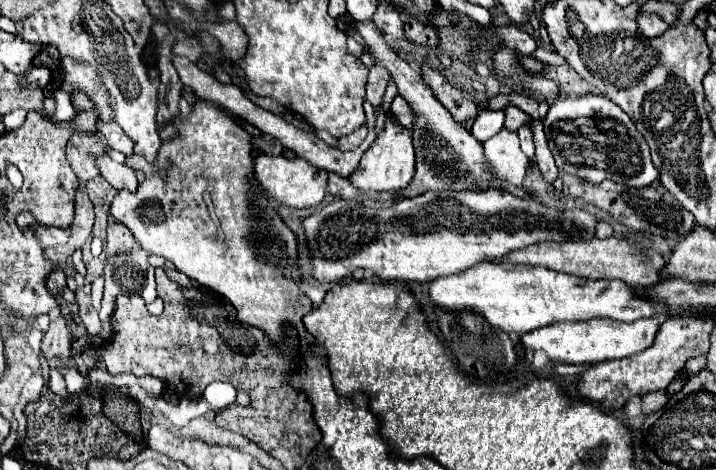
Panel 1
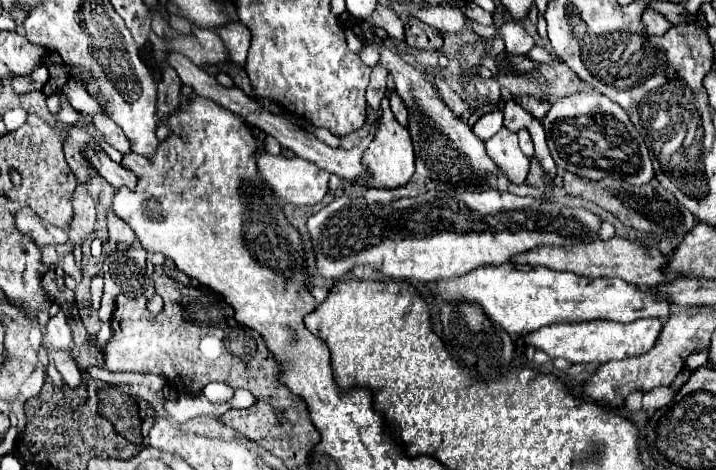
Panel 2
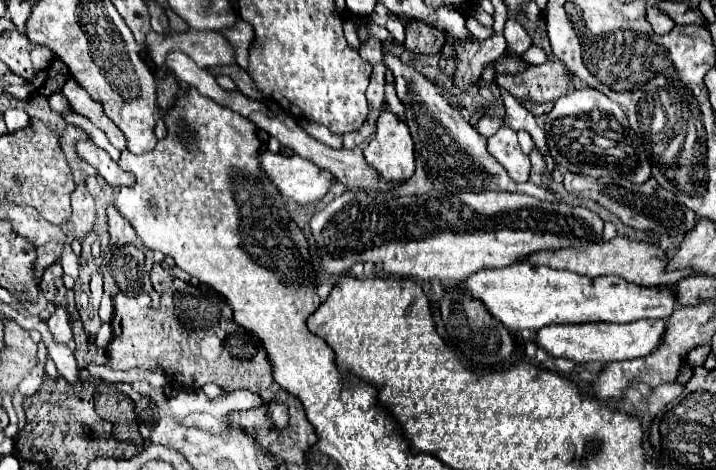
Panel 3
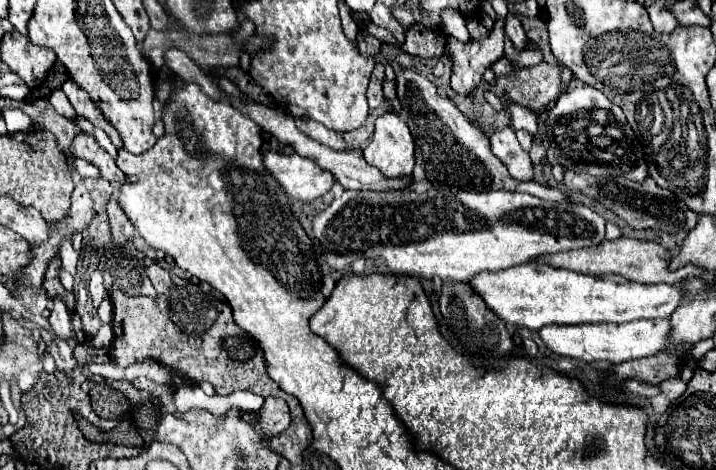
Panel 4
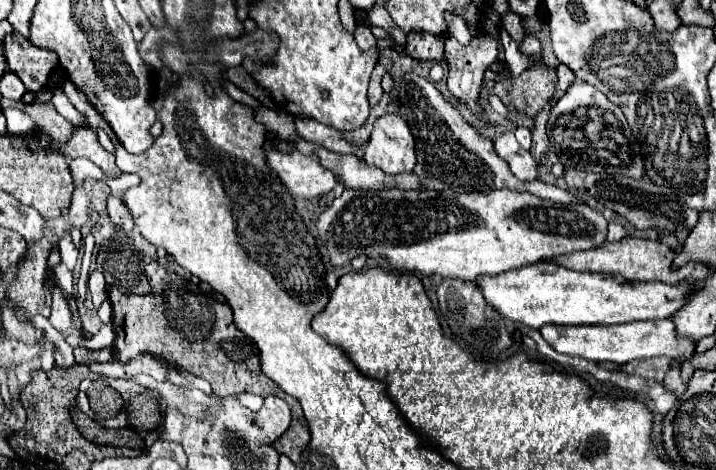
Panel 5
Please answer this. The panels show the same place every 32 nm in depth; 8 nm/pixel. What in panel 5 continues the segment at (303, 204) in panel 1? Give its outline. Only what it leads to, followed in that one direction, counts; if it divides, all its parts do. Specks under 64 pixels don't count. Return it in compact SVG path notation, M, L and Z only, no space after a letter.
M278 150L268 152L268 164L286 184L294 198L318 198L334 190L340 178L320 164L320 158L314 154L302 154L294 150L292 154L284 154Z

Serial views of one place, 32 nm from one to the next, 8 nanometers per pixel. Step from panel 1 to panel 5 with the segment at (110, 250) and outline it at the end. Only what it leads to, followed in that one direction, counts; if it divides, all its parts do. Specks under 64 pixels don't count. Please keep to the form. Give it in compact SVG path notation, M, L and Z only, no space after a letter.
M110 194L110 198L108 198L108 214L110 214L112 222L118 224L124 230L124 234L134 228L132 214L128 212L128 208L126 208L126 204L124 204L120 194Z

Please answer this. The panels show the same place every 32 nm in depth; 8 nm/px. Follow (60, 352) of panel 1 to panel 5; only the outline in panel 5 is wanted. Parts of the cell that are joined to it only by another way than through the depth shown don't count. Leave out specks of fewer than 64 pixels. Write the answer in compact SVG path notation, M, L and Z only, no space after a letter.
M58 288L52 290L52 314L50 314L48 320L60 332L66 332L72 326L72 312L70 312L68 300Z

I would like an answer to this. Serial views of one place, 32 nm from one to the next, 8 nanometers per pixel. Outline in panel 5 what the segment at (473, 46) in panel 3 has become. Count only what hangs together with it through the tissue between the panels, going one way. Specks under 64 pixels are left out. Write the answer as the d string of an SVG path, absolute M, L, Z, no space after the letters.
M448 36L446 44L444 44L444 58L448 62L448 78L446 78L448 90L452 92L452 96L460 104L464 104L468 110L478 114L478 118L482 122L488 122L488 118L484 116L484 108L480 104L478 94L482 90L484 72L490 66L490 62L496 62L496 56L498 56L498 42L494 38L490 38L490 36L486 36L486 38L472 38L472 42L468 46L462 46L452 36Z

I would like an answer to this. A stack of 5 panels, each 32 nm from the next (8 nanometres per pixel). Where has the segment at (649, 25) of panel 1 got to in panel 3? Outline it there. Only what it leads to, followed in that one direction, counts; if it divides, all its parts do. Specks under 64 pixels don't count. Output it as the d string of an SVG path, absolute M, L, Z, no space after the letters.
M648 6L646 16L648 16L648 22L652 24L652 30L656 34L668 34L676 26L674 20L666 12L662 12L658 6Z

